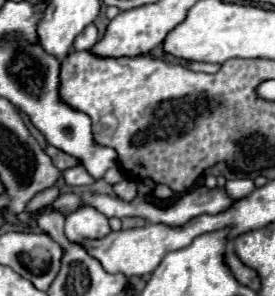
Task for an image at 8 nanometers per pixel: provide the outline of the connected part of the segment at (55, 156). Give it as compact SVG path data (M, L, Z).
M46 144L46 152L48 152L48 156L54 160L56 168L60 168L60 170L66 170L66 168L72 168L72 166L80 164L80 162L78 162L78 158L68 156L66 152L62 152L62 150L58 150L58 148L50 146L50 144Z

